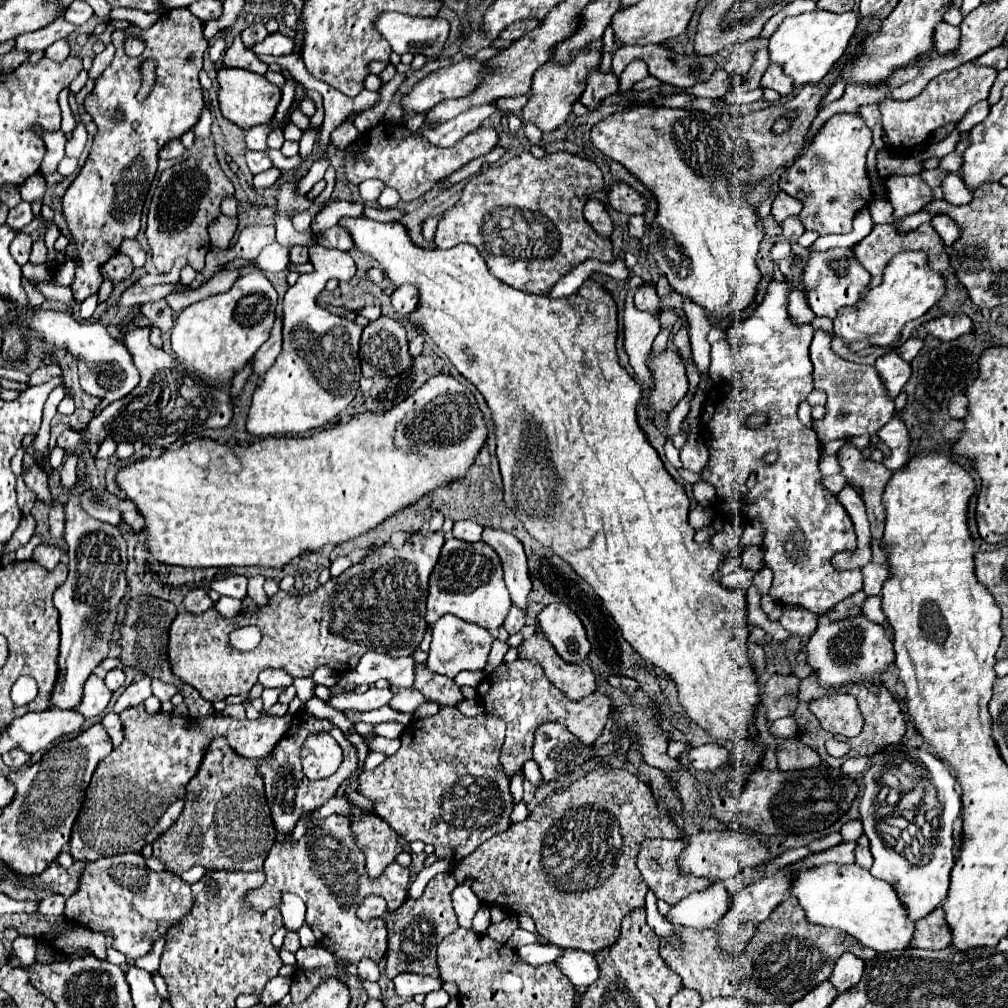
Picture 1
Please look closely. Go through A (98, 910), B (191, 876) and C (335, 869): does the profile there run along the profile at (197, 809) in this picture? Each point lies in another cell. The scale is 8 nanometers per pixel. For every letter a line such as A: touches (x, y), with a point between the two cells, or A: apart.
A: touches (174, 872)
B: touches (194, 866)
C: touches (269, 851)

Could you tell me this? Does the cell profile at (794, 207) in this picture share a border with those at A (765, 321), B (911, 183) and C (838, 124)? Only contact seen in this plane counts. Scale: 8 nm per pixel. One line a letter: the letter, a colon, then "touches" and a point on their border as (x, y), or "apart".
A: apart
B: apart
C: touches (795, 198)

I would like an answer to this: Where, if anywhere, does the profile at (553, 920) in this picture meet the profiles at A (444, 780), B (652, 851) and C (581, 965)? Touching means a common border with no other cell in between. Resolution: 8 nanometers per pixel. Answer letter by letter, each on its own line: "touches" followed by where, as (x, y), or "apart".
A: touches (484, 841)
B: touches (638, 852)
C: touches (579, 949)

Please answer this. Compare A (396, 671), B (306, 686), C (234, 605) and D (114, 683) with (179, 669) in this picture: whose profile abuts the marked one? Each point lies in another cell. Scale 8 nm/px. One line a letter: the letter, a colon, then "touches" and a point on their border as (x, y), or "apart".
A: touches (376, 651)
B: touches (302, 676)
C: touches (223, 615)
D: apart

